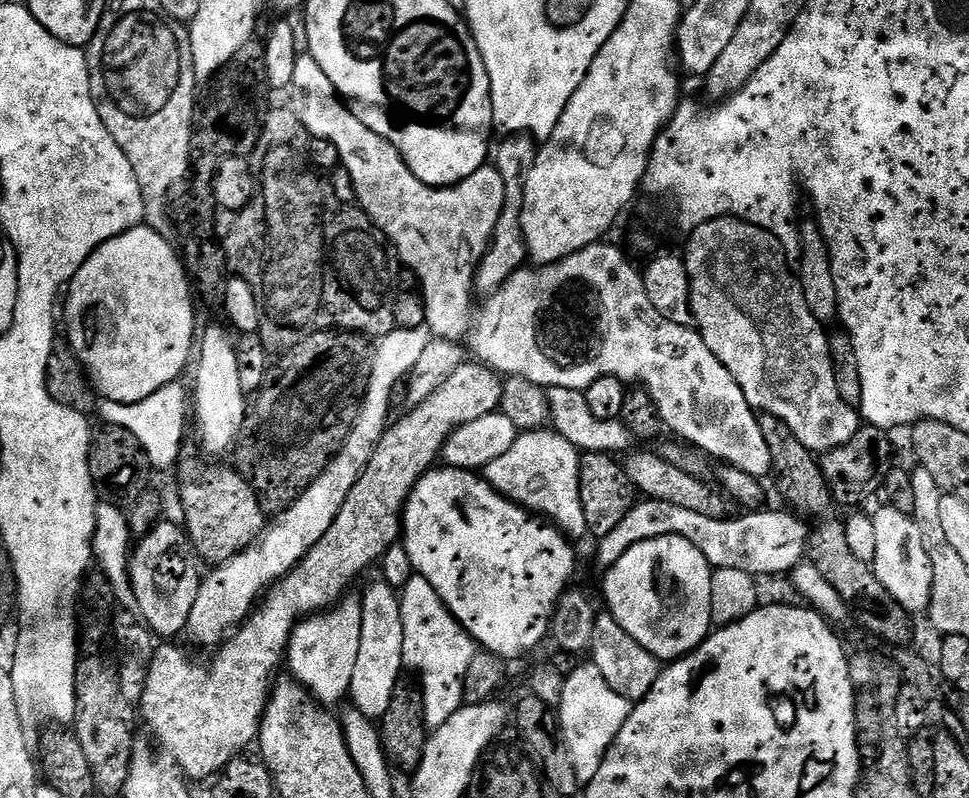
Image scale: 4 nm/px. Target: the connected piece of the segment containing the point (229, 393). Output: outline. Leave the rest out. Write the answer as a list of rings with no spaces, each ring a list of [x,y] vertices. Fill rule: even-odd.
[[[208,328],[199,333],[198,356],[200,361],[196,364],[196,392],[194,388],[194,424],[196,432],[200,435],[200,444],[212,456],[220,456],[224,451],[231,449],[240,434],[240,427],[244,421],[246,411],[246,395],[238,382],[238,369],[235,362],[233,341],[228,341],[228,336],[220,328]]]

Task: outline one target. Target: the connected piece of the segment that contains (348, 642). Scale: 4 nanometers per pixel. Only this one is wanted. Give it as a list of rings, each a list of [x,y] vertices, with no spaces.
[[[348,594],[331,608],[305,616],[288,637],[286,668],[317,705],[332,706],[349,695],[354,662],[358,660],[358,646],[362,640],[362,606],[360,596]]]

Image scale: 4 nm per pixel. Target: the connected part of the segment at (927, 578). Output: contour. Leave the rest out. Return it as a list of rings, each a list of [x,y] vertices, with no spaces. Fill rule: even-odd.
[[[887,504],[881,508],[872,516],[875,554],[870,566],[883,588],[891,594],[900,608],[906,609],[910,614],[925,613],[932,597],[933,567],[930,566],[929,555],[922,545],[916,521],[909,513]]]

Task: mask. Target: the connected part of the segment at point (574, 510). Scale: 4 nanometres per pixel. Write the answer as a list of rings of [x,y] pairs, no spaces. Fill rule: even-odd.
[[[524,430],[502,458],[494,458],[482,469],[482,475],[506,499],[551,522],[565,536],[575,538],[588,532],[580,497],[580,457],[578,449],[555,430]]]

